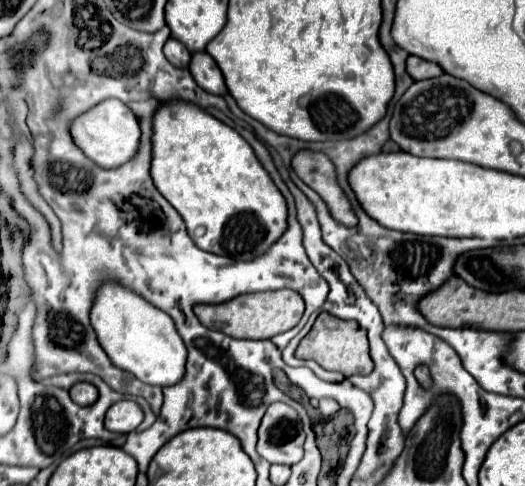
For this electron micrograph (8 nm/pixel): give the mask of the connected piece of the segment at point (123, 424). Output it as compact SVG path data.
M124 399L114 403L106 413L106 429L114 433L130 433L144 419L144 411L136 401Z

